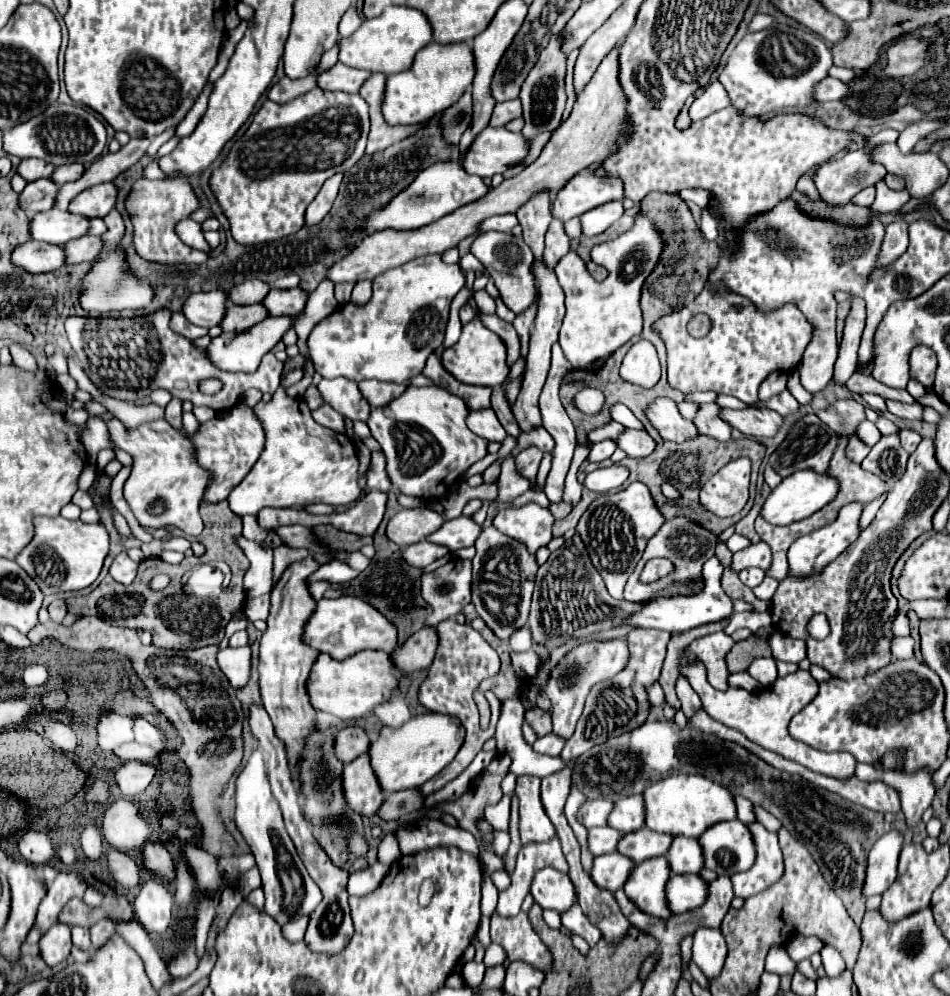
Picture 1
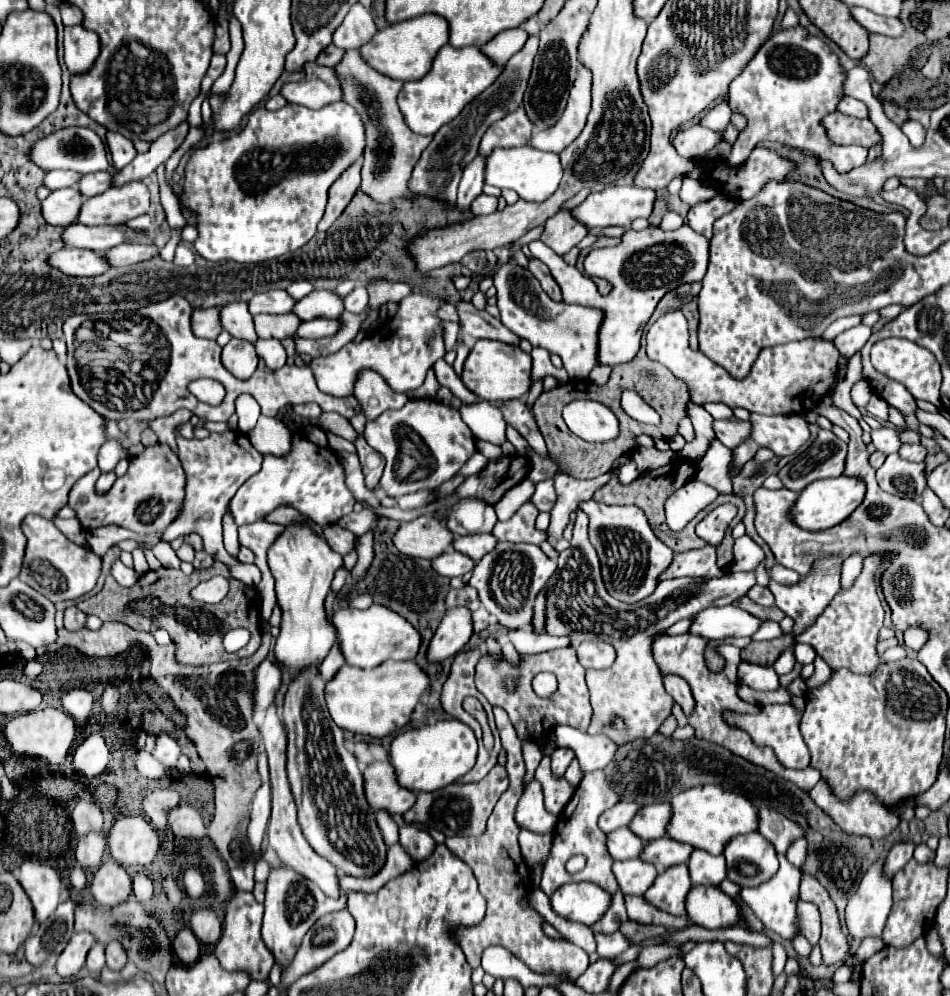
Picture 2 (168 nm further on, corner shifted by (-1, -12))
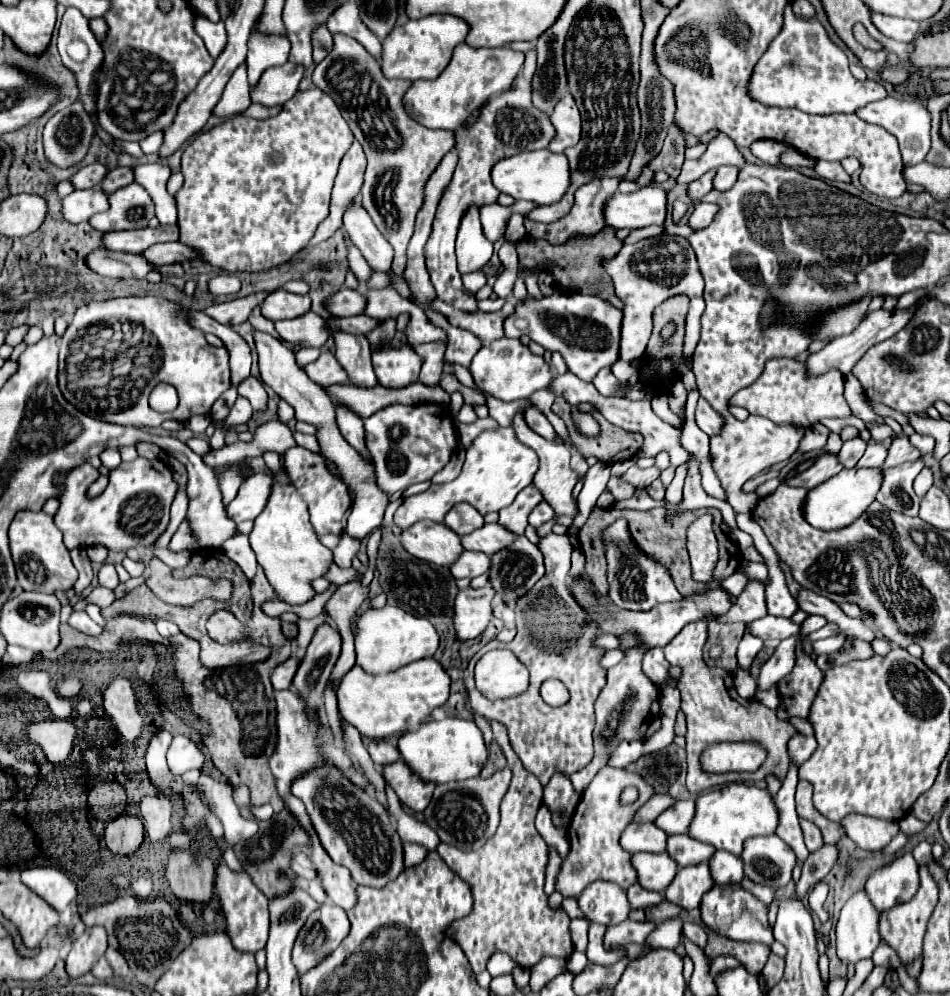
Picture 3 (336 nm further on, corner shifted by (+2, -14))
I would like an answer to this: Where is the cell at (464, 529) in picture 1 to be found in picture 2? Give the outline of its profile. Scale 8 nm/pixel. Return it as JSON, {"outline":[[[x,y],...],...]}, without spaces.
{"outline":[[[468,534],[468,536],[456,536],[452,546],[454,546],[454,550],[468,554],[470,558],[474,558],[478,562],[484,554],[492,552],[496,544],[498,544],[498,540],[492,534]]]}

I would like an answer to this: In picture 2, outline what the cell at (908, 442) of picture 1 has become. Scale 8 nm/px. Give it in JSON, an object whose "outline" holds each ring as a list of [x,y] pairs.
{"outline":[[[902,444],[898,454],[900,458],[910,460],[910,462],[922,462],[926,456],[926,448],[922,444]]]}

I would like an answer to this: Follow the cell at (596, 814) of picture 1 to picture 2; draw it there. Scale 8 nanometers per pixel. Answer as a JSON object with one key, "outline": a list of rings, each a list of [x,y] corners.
{"outline":[[[618,802],[614,808],[606,810],[606,812],[600,816],[598,824],[600,824],[600,828],[602,828],[606,834],[610,834],[612,830],[616,830],[616,828],[620,828],[620,826],[628,826],[640,808],[642,808],[642,806],[636,804],[636,802]]]}

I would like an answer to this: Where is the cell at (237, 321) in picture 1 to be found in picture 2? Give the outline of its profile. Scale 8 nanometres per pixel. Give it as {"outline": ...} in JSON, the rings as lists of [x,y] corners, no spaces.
{"outline":[[[258,314],[254,316],[254,324],[256,324],[256,332],[260,338],[294,338],[296,330],[300,326],[300,318],[296,318],[296,314],[280,314],[280,316],[272,316],[272,314]]]}

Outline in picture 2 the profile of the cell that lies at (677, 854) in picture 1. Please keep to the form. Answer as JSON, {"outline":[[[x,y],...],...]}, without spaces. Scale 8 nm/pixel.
{"outline":[[[694,850],[690,860],[690,878],[694,884],[704,886],[720,886],[720,882],[726,878],[726,862],[722,856],[712,856],[706,850]]]}

